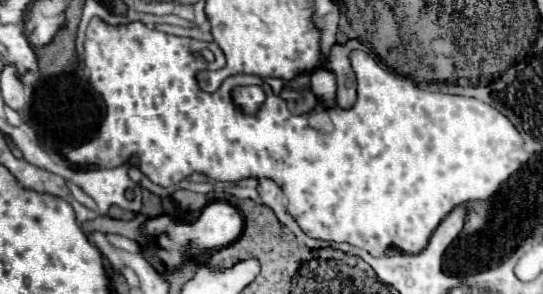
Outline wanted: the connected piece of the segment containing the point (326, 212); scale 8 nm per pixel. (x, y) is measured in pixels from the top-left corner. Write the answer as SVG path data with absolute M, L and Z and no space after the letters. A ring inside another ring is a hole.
M94 17L88 25L88 31L86 31L86 45L84 45L84 65L88 69L88 83L90 87L102 95L104 103L106 103L106 117L104 121L100 123L100 129L98 133L88 141L88 143L82 143L78 147L62 147L60 153L74 165L74 167L90 167L90 165L96 165L96 167L118 167L122 163L128 161L128 157L134 153L138 159L140 159L140 167L142 167L142 173L156 185L160 187L170 187L170 185L176 185L180 183L182 179L190 177L192 173L202 173L202 175L208 175L212 177L214 181L240 181L240 179L248 179L248 177L258 177L258 179L272 179L282 191L284 195L288 197L288 213L294 217L294 221L300 225L300 229L308 235L308 237L314 237L314 239L320 239L320 241L334 241L334 243L350 243L354 247L362 247L366 249L372 257L378 257L386 251L386 247L398 247L402 249L404 253L420 253L424 247L426 247L426 241L430 239L432 231L440 225L440 221L458 205L466 203L466 201L478 201L478 199L490 199L498 187L508 181L508 177L512 173L516 173L524 163L526 163L526 153L524 153L524 139L522 135L518 133L518 129L494 107L486 105L484 101L478 101L478 99L472 99L472 97L458 97L458 95L444 95L444 93L432 93L432 91L426 91L418 85L414 85L414 81L406 79L406 77L400 77L396 73L390 73L388 69L382 69L376 59L364 51L354 51L350 55L350 61L352 61L352 69L356 71L356 81L358 81L358 99L356 99L356 105L352 105L349 110L344 110L335 106L330 108L330 119L315 119L315 113L327 113L326 109L322 105L316 107L317 110L312 113L306 113L306 115L292 115L288 113L288 105L282 97L274 95L270 85L264 83L262 77L258 75L234 75L234 77L228 77L224 79L224 83L220 85L220 89L212 95L204 93L198 89L198 83L196 83L196 73L200 69L222 69L226 59L224 59L224 53L222 49L216 45L216 43L206 43L206 41L198 41L198 39L190 39L190 37L176 37L176 35L168 35L168 33L162 33L162 31L156 31L156 29L150 29L146 27L144 23L140 21L132 21L132 23L126 23L126 25L108 25L104 23L102 19ZM202 49L212 49L214 55L216 55L216 61L214 63L208 63L202 59L200 51ZM238 85L260 85L264 91L266 91L266 101L264 105L258 109L256 115L246 115L242 113L230 99L230 91L232 87L238 87Z

